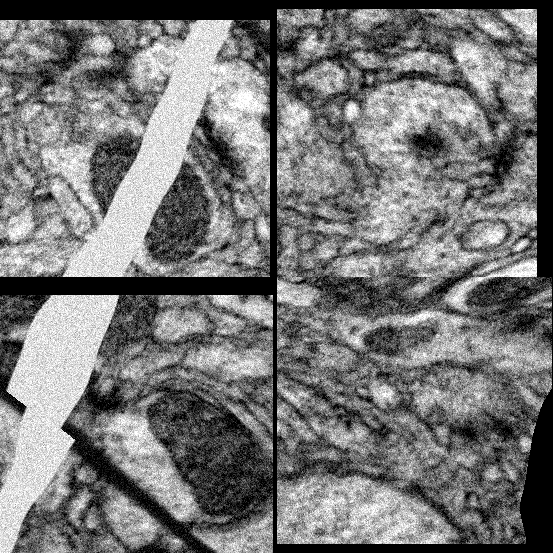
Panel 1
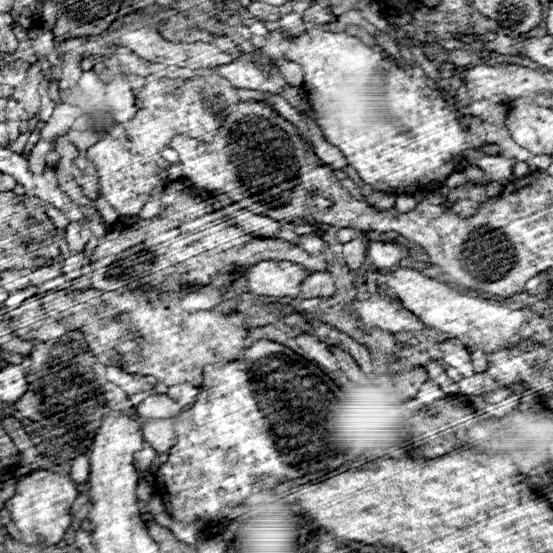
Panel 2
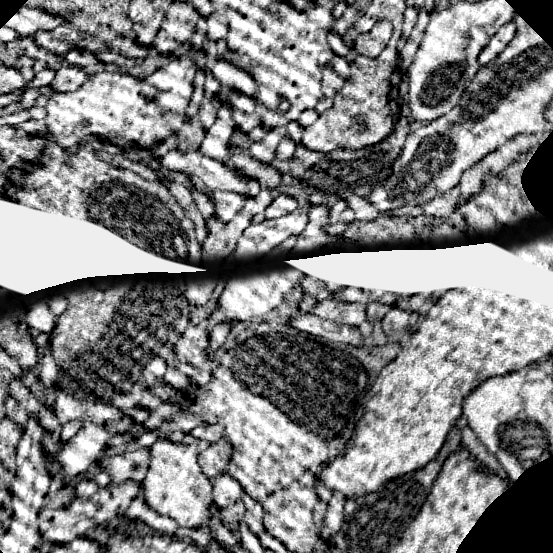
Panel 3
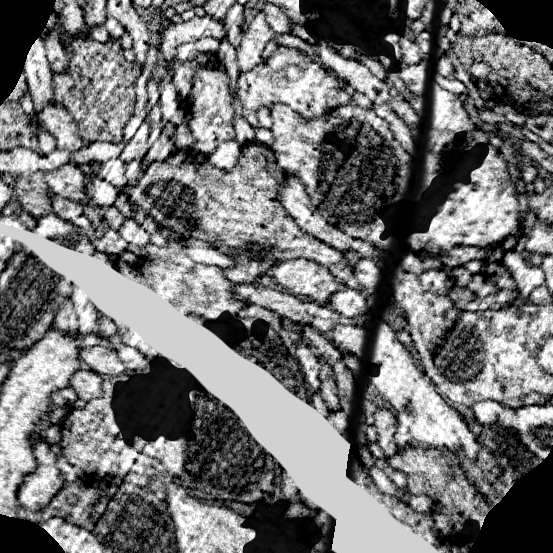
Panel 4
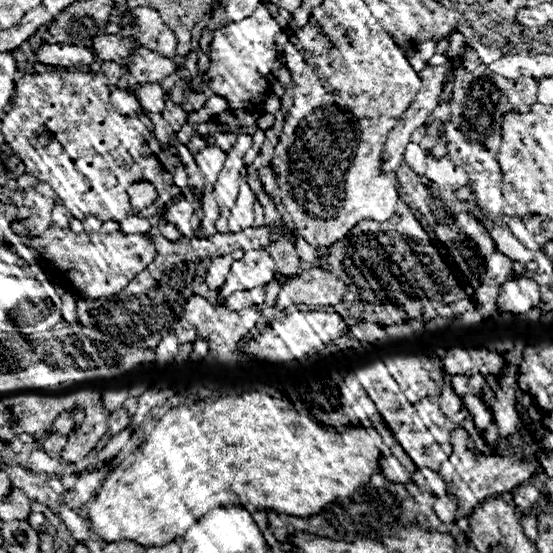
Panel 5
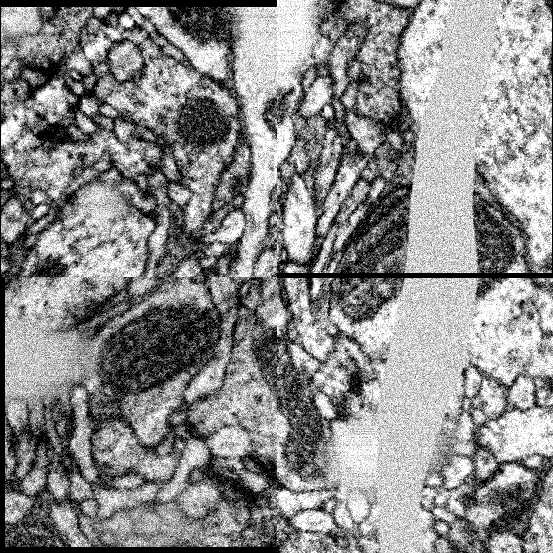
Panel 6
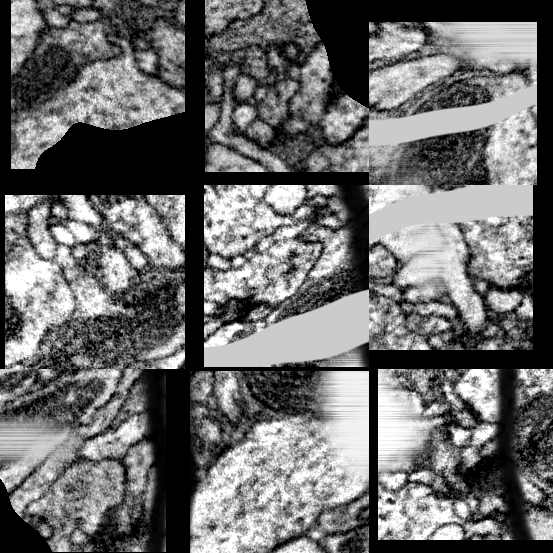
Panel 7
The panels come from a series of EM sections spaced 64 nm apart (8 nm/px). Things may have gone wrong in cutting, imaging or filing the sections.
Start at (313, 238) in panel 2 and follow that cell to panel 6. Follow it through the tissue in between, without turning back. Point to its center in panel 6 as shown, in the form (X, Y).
(271, 102)

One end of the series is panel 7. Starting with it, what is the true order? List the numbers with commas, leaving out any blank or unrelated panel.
7, 5, 3, 1, 6, 4, 2

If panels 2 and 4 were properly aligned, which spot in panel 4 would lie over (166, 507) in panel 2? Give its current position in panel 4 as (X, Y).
(62, 440)

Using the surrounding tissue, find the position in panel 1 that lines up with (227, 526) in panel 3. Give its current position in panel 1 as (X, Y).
(69, 478)

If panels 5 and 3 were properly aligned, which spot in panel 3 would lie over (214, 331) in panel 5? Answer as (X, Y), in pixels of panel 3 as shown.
(325, 231)

